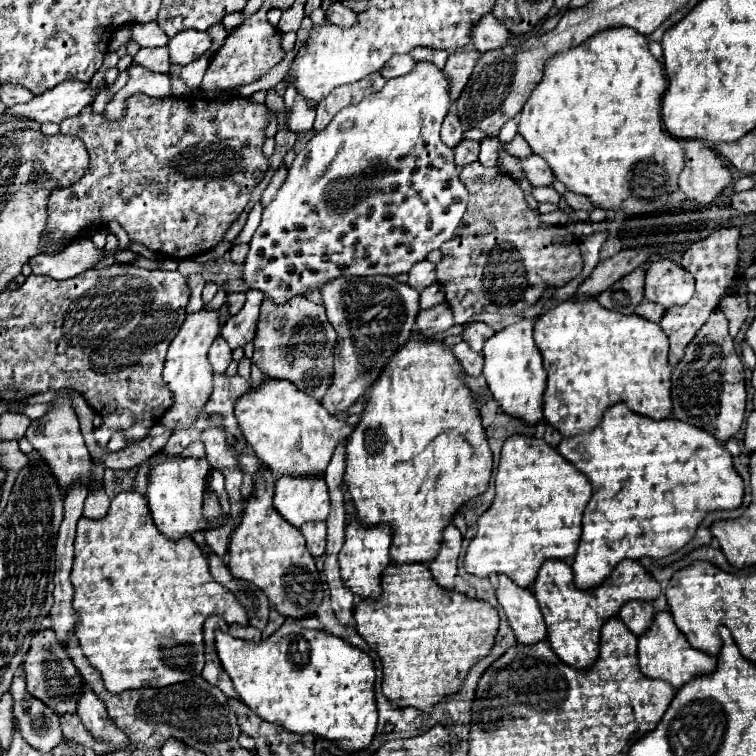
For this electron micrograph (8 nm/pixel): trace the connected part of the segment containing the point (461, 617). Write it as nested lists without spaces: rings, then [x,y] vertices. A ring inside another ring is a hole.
[[[390,562],[382,572],[380,586],[382,594],[378,600],[360,600],[354,608],[356,630],[382,660],[384,696],[398,708],[414,706],[418,710],[430,710],[436,702],[456,694],[472,664],[490,652],[498,632],[498,612],[484,600],[472,600],[458,590],[440,588],[424,562]]]

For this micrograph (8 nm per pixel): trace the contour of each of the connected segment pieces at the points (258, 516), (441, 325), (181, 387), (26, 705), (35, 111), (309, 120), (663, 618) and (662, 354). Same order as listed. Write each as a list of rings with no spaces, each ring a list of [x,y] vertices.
[[[262,466],[254,476],[254,492],[244,500],[242,522],[234,528],[228,548],[228,568],[236,578],[254,582],[268,596],[270,604],[288,618],[312,616],[322,602],[320,574],[314,556],[306,550],[302,532],[280,518],[272,504],[276,472]]]
[[[448,302],[436,304],[428,310],[420,310],[416,320],[416,330],[422,330],[424,334],[440,334],[454,326],[454,312],[448,306]]]
[[[202,308],[198,312],[186,314],[186,320],[184,320],[182,328],[178,330],[176,338],[170,342],[168,356],[166,356],[166,366],[164,366],[164,374],[162,374],[166,386],[174,394],[172,408],[162,416],[164,426],[168,426],[172,430],[190,426],[196,420],[200,408],[204,406],[204,400],[208,400],[208,396],[212,392],[212,374],[214,374],[212,366],[208,362],[208,348],[212,346],[216,336],[220,336],[218,310]]]
[[[22,674],[14,676],[10,692],[14,696],[14,718],[24,740],[44,754],[58,746],[62,740],[60,716],[26,692]]]
[[[66,80],[64,84],[58,84],[56,88],[36,96],[28,104],[16,104],[8,108],[4,116],[26,118],[38,124],[44,124],[44,122],[60,124],[62,120],[76,116],[84,106],[92,104],[92,100],[94,100],[94,94],[86,82]]]
[[[296,96],[294,106],[292,106],[292,116],[288,120],[288,128],[296,134],[312,130],[314,124],[314,110],[306,104],[306,100],[302,96]]]
[[[656,612],[648,632],[644,632],[638,638],[638,660],[644,676],[666,680],[674,688],[680,688],[680,684],[686,684],[688,680],[692,680],[692,676],[702,676],[712,672],[712,668],[716,666],[716,656],[710,656],[688,644],[684,634],[676,628],[670,612]]]
[[[570,296],[556,306],[546,308],[534,322],[534,340],[544,358],[548,372],[548,386],[544,392],[544,420],[552,424],[562,436],[574,436],[592,430],[600,422],[604,410],[616,402],[626,402],[636,414],[662,420],[672,410],[670,400],[670,364],[668,364],[668,338],[656,322],[638,314],[620,314],[600,306],[594,296],[578,300]]]

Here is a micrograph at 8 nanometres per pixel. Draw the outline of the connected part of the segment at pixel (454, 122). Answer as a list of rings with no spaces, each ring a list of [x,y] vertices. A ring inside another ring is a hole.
[[[450,112],[446,118],[444,118],[444,124],[442,124],[442,142],[450,148],[454,148],[458,142],[462,140],[462,126],[460,126],[460,120],[454,112]]]

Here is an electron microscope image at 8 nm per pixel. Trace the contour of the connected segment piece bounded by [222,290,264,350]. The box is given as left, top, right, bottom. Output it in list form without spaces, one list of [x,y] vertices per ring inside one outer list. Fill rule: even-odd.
[[[248,290],[244,308],[236,316],[230,316],[228,322],[222,326],[222,338],[228,342],[232,350],[238,346],[244,346],[254,338],[262,296],[264,294],[260,290]]]

